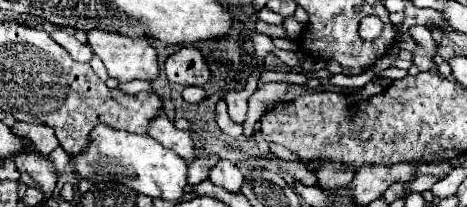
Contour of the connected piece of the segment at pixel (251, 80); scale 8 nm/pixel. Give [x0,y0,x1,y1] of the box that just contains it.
[224,67,259,125]

